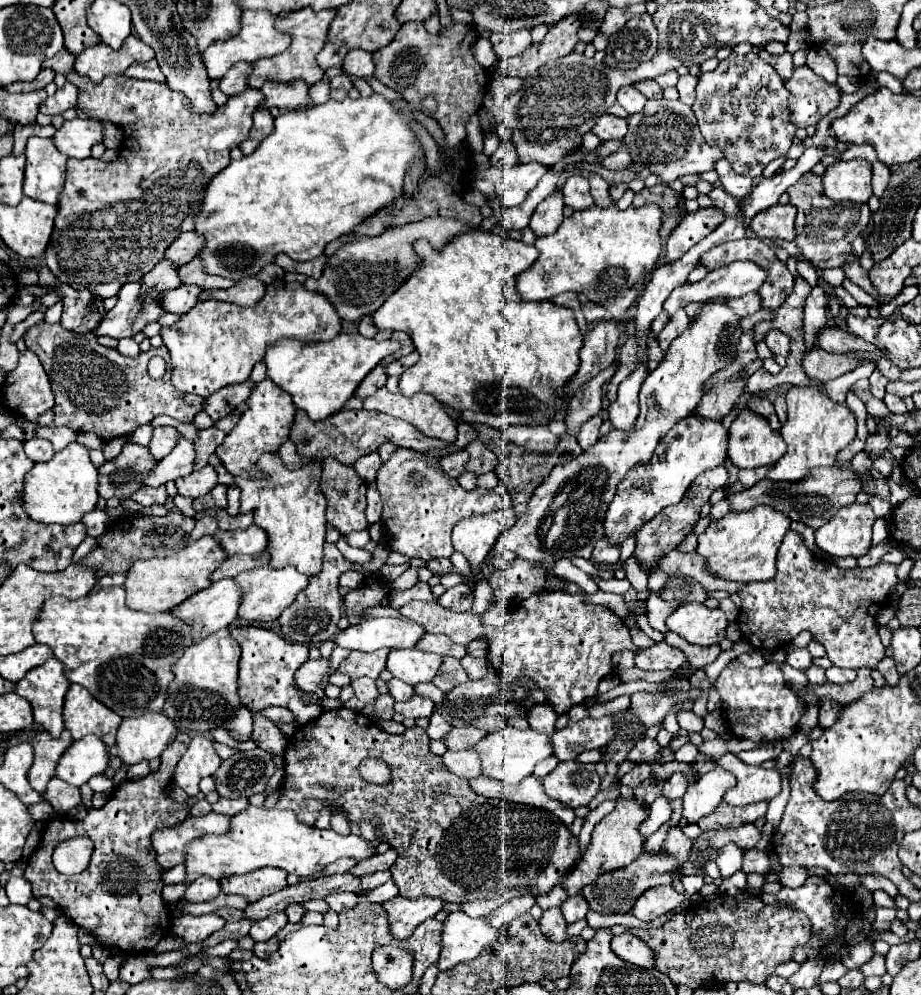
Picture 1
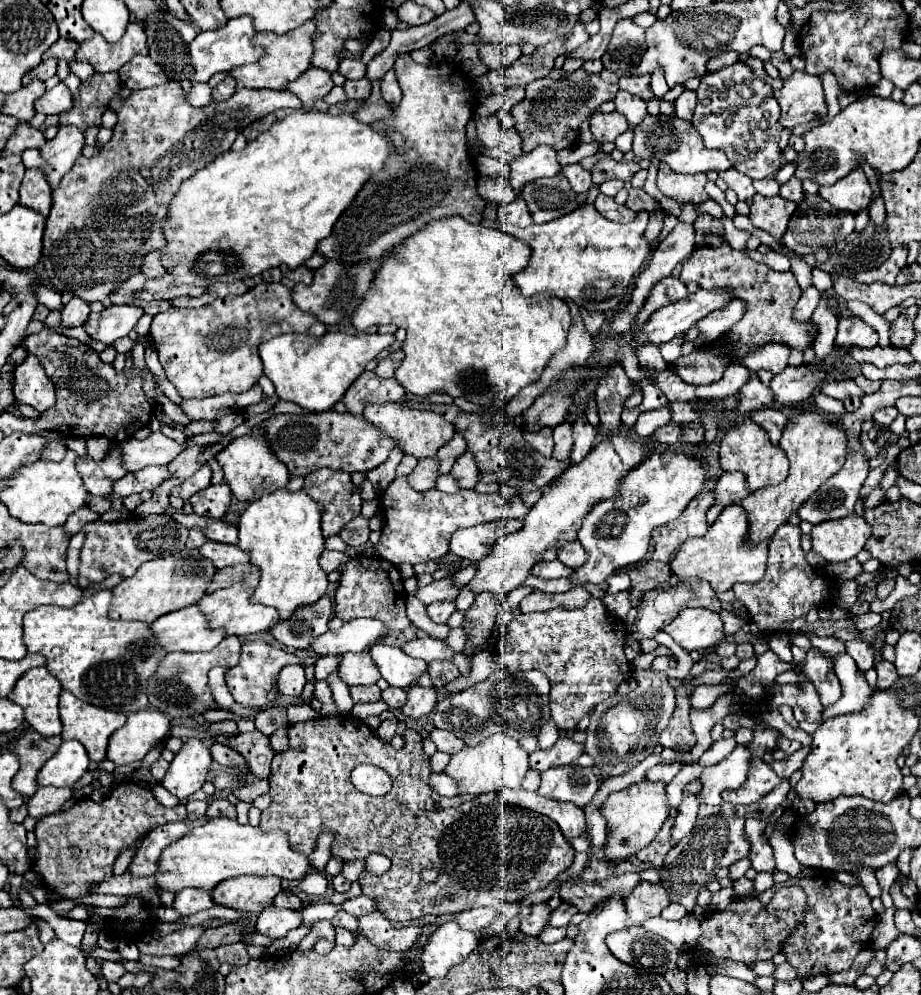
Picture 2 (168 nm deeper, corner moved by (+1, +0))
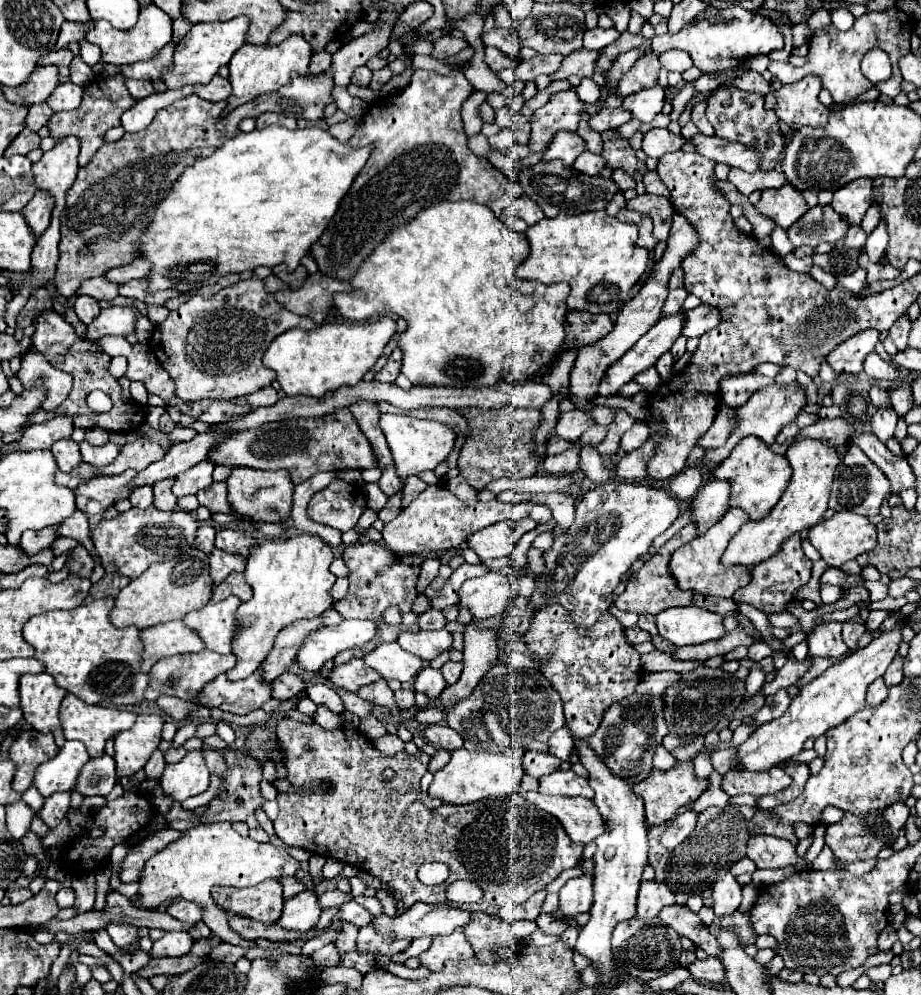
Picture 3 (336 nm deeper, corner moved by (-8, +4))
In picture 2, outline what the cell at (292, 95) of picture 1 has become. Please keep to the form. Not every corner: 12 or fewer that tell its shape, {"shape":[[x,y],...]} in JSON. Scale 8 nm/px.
{"shape":[[310,66],[288,90],[306,112],[332,88],[328,70]]}

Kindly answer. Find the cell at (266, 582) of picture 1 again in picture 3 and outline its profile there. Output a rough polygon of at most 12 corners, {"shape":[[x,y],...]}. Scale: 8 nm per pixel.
{"shape":[[237,596],[209,602],[183,620],[209,650],[231,654]]}

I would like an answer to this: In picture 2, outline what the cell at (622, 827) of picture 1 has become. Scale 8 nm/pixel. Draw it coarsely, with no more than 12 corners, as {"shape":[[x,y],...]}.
{"shape":[[642,780],[604,804],[606,860],[646,848],[670,816],[666,784]]}

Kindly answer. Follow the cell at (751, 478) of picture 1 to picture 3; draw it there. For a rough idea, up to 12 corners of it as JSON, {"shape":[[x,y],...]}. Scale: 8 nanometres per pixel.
{"shape":[[709,480],[693,498],[699,534],[729,508],[729,482]]}

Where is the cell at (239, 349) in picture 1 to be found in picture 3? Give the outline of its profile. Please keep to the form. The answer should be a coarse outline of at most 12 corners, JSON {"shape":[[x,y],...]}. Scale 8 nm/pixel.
{"shape":[[253,276],[191,296],[151,350],[187,402],[275,380],[261,362],[315,328]]}

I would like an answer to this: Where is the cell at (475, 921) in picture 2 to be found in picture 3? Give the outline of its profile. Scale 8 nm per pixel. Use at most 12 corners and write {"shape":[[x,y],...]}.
{"shape":[[417,902],[377,916],[379,932],[397,938],[451,934],[471,912]]}

